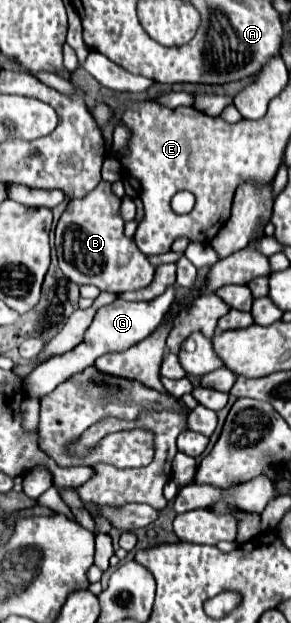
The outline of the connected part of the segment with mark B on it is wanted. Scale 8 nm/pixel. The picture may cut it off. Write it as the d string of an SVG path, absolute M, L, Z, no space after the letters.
M100 181L82 199L72 199L56 227L56 251L62 273L76 285L96 285L100 291L124 293L150 285L156 267L132 239L124 235L124 221L118 215L120 199L112 195L110 183Z

